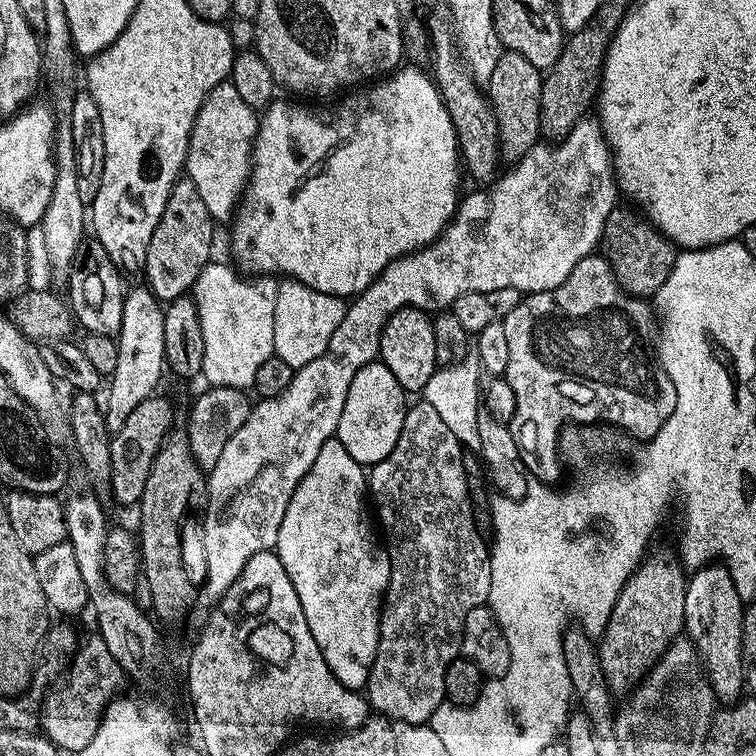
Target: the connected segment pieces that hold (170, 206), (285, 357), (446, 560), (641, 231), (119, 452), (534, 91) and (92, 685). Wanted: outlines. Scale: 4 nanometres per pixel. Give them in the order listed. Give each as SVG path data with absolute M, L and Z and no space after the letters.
M187 178L176 180L166 202L166 210L162 210L162 218L158 226L154 226L154 234L150 234L150 246L142 269L142 276L148 279L148 288L152 291L149 293L155 299L167 302L189 295L195 289L198 274L202 274L204 267L213 259L212 227L212 215L210 210L206 210L194 182Z
M285 279L278 283L278 298L274 302L274 355L293 370L314 362L329 345L346 308L341 297L322 294L322 290L314 290L297 280Z
M417 402L413 408L411 405L404 413L402 434L398 434L398 442L394 446L394 450L390 450L390 454L386 454L386 458L382 458L382 462L371 465L370 471L367 473L370 500L374 505L375 515L376 512L380 515L380 524L384 527L385 537L383 536L383 539L390 549L392 573L390 574L388 590L382 597L378 654L374 658L374 666L370 670L370 678L366 685L366 699L379 715L392 722L427 724L431 721L434 710L438 710L438 706L445 703L446 666L450 666L450 662L454 662L461 655L460 643L462 642L462 630L466 622L466 614L470 614L470 610L481 607L488 598L488 591L490 590L490 548L485 537L480 536L474 526L472 507L470 506L468 487L466 486L468 473L464 470L464 453L465 449L462 447L460 440L454 438L454 434L450 434L450 426L446 426L446 422L442 422L438 410L434 410L434 406L429 404Z
M618 206L610 210L610 218L606 218L602 237L602 255L608 259L608 265L611 266L622 291L632 296L652 298L662 282L666 282L678 252L671 240L657 232L651 220L639 211L628 208Z
M153 394L149 400L138 402L130 418L122 422L120 429L111 433L110 459L113 463L112 500L120 504L139 505L142 490L146 490L146 478L158 450L173 431L172 404L161 394Z
M505 50L494 66L486 85L486 95L497 118L500 154L505 161L518 162L541 139L540 103L542 102L541 69L534 67L522 54Z
M99 634L85 635L79 641L79 647L66 669L62 683L53 687L44 697L39 725L43 735L65 753L75 754L82 750L82 746L94 738L104 716L104 709L109 700L117 695L116 688L122 687L124 680L126 673L106 648L103 638Z

